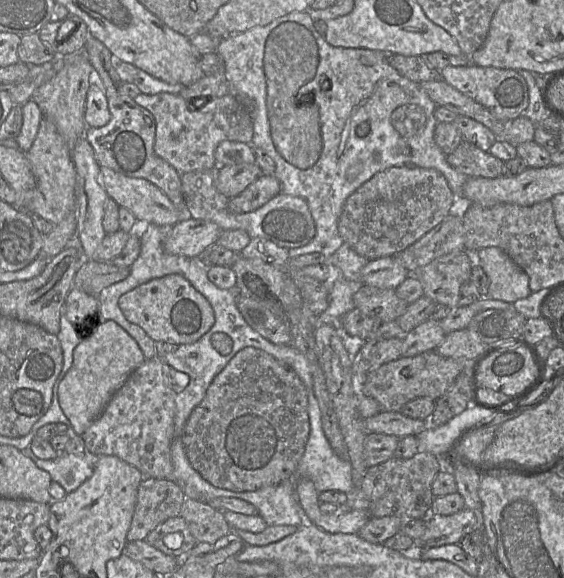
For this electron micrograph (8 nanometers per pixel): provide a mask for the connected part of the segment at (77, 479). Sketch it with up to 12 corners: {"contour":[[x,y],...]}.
{"contour":[[21,450],[67,494],[94,473],[90,454],[59,453],[53,460]]}

